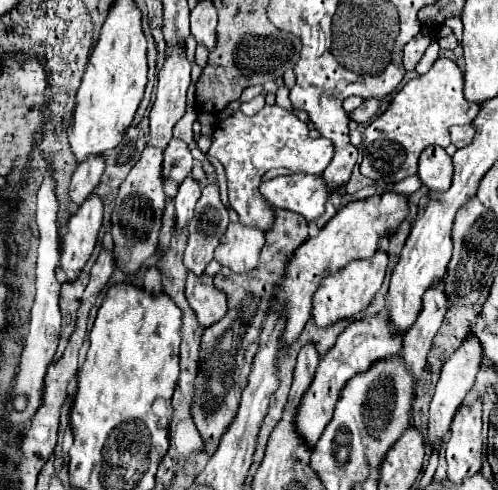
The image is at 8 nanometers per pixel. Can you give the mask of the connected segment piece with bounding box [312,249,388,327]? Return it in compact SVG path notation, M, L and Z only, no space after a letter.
M378 249L372 259L354 261L354 263L346 265L342 271L338 271L334 277L326 277L326 281L322 281L318 293L314 295L312 315L314 315L316 325L326 327L326 325L330 325L330 323L334 323L338 319L352 317L352 315L364 311L372 303L372 299L378 293L378 289L382 287L386 267L388 267L388 253Z

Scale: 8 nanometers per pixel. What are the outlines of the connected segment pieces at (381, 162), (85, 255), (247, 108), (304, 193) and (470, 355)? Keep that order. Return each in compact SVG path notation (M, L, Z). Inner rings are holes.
M440 57L434 67L416 79L410 79L400 91L396 91L388 109L372 121L362 139L362 175L384 181L398 183L408 175L416 175L416 165L420 153L428 145L450 145L450 127L454 125L470 125L474 117L480 113L480 103L468 103L462 95L464 73L456 61L448 57Z
M92 193L70 217L68 233L62 239L62 259L60 259L60 267L66 273L68 281L74 281L82 271L82 267L86 265L86 261L90 259L102 225L102 213L104 203L96 193Z
M260 95L260 97L256 97L256 99L252 99L250 103L242 103L242 113L244 115L256 115L260 109L264 107L264 95Z
M292 173L270 179L260 185L260 193L274 207L300 213L308 221L322 217L324 205L328 201L322 175L306 175L306 173Z
M470 335L460 349L454 351L454 355L444 363L442 371L440 371L440 381L436 383L436 391L434 391L434 397L430 401L430 411L428 411L428 429L426 429L426 441L430 447L434 447L436 443L442 443L446 433L450 431L450 423L454 419L454 413L456 409L462 405L462 401L466 399L468 391L472 389L474 385L474 379L476 379L476 373L478 373L478 367L482 363L482 347L480 347L480 341L478 337Z

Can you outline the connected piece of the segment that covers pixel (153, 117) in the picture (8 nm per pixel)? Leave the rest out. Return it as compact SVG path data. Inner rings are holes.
M184 53L166 57L158 73L156 101L150 109L150 141L148 145L166 149L172 139L174 125L186 113L186 91L190 85L190 63Z

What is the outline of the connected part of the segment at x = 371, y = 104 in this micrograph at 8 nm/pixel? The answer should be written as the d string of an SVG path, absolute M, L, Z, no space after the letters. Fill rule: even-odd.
M366 99L354 113L350 113L350 119L356 123L366 123L370 117L376 115L376 111L380 109L380 101L378 99Z

